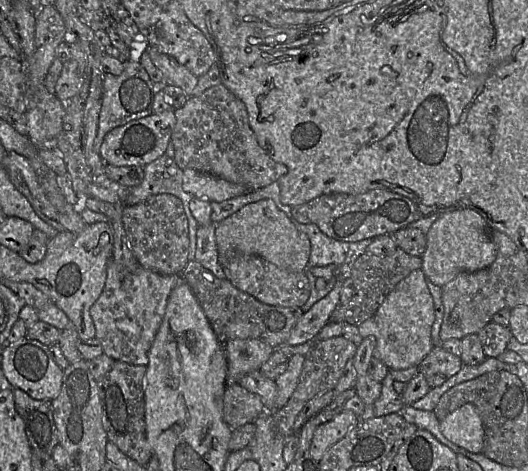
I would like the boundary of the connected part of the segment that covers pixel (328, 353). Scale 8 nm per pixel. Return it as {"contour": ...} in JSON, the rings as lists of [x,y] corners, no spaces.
{"contour":[[[337,336],[326,340],[315,340],[313,348],[304,356],[303,369],[298,385],[287,404],[273,411],[276,430],[283,437],[294,433],[294,424],[305,405],[316,395],[334,390],[342,376],[346,363],[354,358],[357,346],[344,336]]]}

